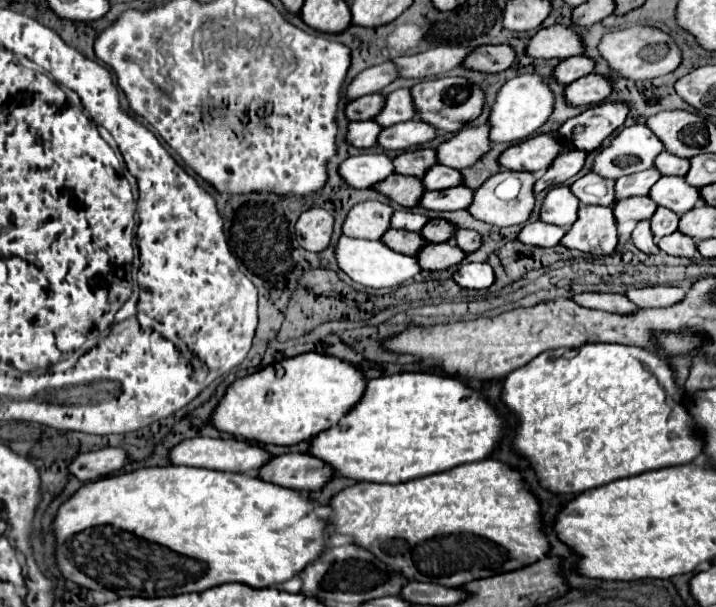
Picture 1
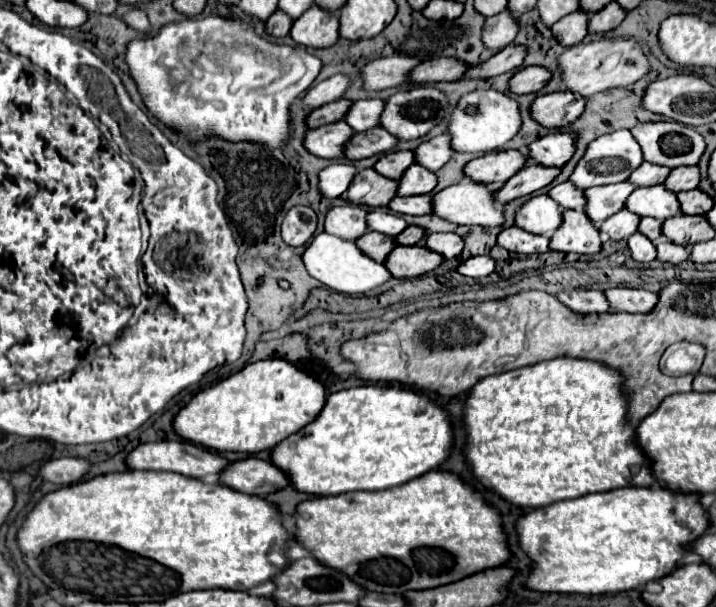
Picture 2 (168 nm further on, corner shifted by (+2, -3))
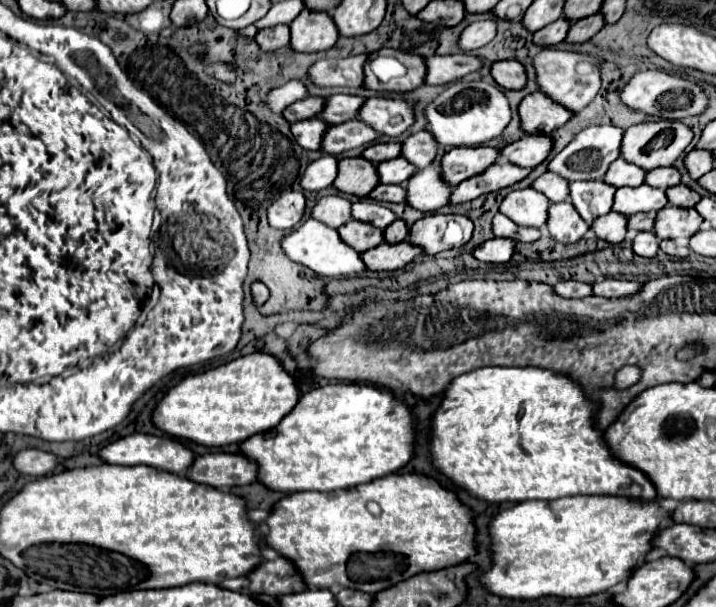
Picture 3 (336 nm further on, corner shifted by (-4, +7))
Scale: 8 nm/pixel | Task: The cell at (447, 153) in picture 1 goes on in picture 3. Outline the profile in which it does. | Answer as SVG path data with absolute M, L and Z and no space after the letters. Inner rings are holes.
M423 130L423 132L417 132L417 134L409 136L403 142L401 154L409 162L413 162L417 168L425 168L437 158L437 150L439 150L439 144L437 144L435 136L429 130Z

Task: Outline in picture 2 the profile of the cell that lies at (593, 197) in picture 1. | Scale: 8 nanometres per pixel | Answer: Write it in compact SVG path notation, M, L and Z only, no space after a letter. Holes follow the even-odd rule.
M563 182L563 184L553 186L547 192L547 196L551 196L559 204L559 208L563 208L563 210L567 210L567 208L571 208L571 210L583 210L583 206L585 206L583 190L573 188L571 182Z

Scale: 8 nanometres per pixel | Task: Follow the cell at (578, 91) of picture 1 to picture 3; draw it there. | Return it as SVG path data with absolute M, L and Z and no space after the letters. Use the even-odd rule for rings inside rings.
M533 92L523 98L519 104L519 116L521 116L521 128L529 134L551 134L555 128L563 126L573 114L557 104L553 98L541 92Z

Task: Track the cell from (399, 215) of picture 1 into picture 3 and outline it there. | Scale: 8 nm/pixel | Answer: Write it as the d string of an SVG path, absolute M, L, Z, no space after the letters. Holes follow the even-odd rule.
M359 200L353 204L353 218L361 222L369 222L381 230L385 230L391 222L397 220L397 214L385 208L381 202L373 200Z

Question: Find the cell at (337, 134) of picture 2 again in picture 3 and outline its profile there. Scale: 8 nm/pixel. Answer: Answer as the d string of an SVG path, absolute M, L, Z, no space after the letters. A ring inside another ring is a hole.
M309 118L293 124L293 136L305 150L321 150L323 136L327 132L329 124L321 118Z

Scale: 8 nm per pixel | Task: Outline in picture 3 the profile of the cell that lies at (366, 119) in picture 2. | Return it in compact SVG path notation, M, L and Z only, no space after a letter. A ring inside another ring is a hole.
M351 94L331 96L331 98L327 98L327 104L325 104L325 110L323 110L321 118L329 124L349 122L349 120L359 116L359 110L361 110L363 102L365 102L365 98L351 96Z

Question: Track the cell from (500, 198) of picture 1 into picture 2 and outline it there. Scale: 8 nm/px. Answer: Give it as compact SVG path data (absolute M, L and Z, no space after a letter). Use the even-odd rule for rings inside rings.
M463 178L461 182L447 186L431 196L431 214L453 224L477 224L477 226L501 226L501 204L493 200L493 186L473 184Z

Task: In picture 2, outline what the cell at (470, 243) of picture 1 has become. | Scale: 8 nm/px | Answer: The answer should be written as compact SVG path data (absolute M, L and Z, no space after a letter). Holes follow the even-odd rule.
M439 232L439 234L427 234L425 240L423 240L423 246L449 260L449 258L455 258L455 256L461 254L463 240L457 234Z

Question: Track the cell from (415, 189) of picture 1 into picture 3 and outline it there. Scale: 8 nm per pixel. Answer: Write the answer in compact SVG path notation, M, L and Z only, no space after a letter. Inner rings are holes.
M343 158L339 162L339 174L333 186L345 194L353 194L365 198L379 186L379 172L377 166L365 158ZM347 190L369 190L369 192L347 192Z

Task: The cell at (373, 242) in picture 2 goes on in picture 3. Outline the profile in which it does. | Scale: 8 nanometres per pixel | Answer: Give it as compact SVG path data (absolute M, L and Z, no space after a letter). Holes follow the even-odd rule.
M359 220L347 222L337 232L341 232L341 238L345 238L345 242L349 242L357 252L367 252L383 242L383 230Z

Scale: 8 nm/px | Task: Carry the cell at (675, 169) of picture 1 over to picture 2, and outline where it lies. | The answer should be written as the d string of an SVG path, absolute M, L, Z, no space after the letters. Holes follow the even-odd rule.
M643 162L635 172L631 172L627 182L635 184L637 188L641 188L641 186L655 186L655 184L663 184L667 176L669 176L669 168Z

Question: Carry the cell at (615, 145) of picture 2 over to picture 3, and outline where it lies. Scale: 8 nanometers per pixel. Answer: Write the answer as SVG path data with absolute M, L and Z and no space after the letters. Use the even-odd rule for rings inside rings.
M589 126L581 134L577 134L577 138L563 152L555 154L549 160L549 170L561 174L567 180L601 180L607 174L611 162L615 162L621 156L623 134L625 130L617 126Z

